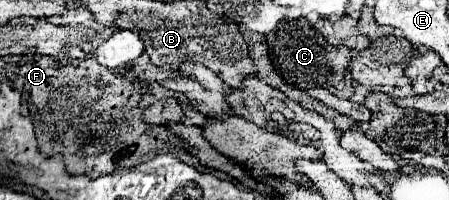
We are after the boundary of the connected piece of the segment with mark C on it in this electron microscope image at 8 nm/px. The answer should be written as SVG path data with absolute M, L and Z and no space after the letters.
M306 18L282 22L278 28L278 34L266 34L264 40L266 40L266 44L270 44L268 56L270 56L276 72L284 78L284 82L288 82L300 90L322 86L322 88L334 92L336 96L346 98L344 78L348 78L348 82L350 82L348 66L350 66L352 54L356 50L350 50L350 46L330 44L322 34L318 34L318 28L314 24L310 24Z

